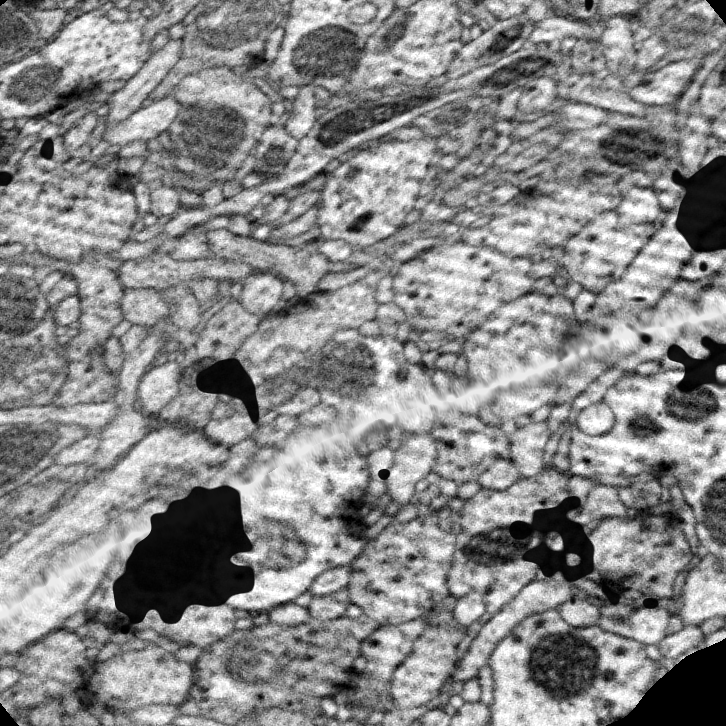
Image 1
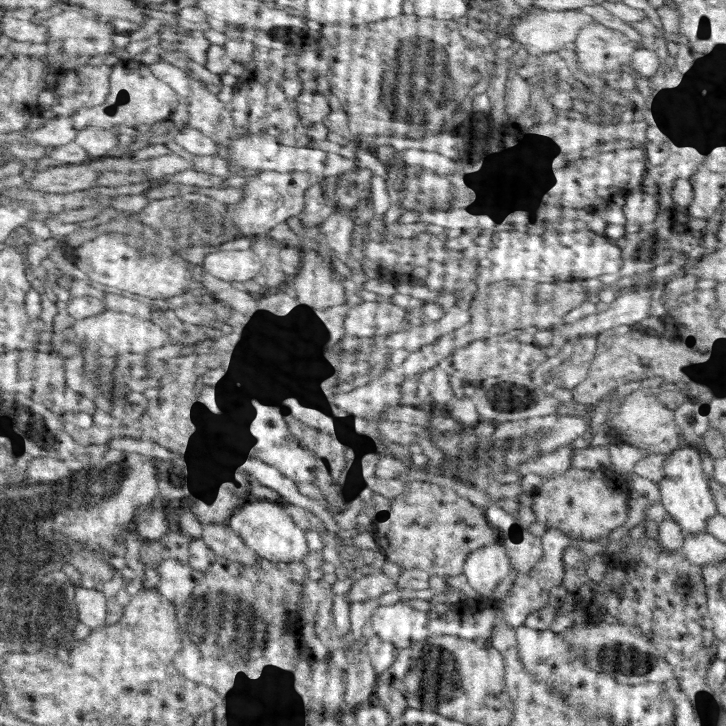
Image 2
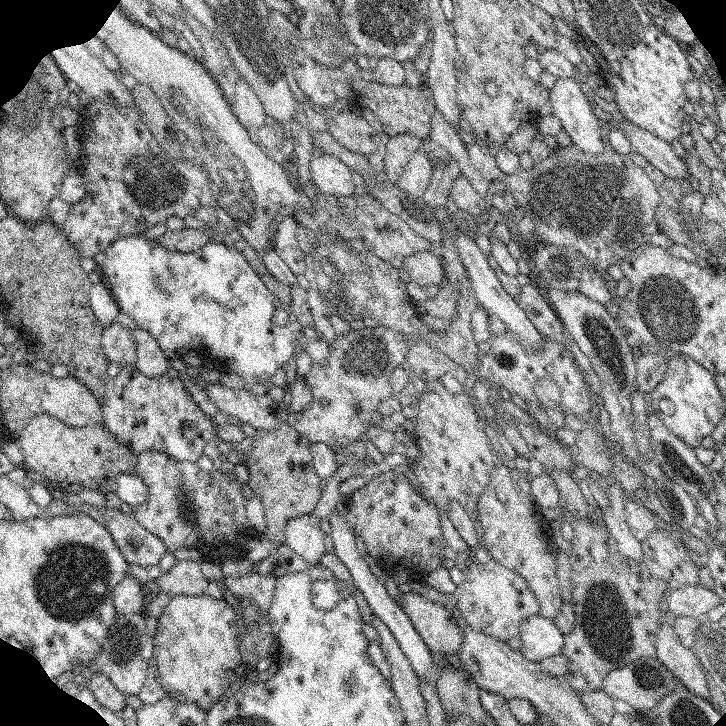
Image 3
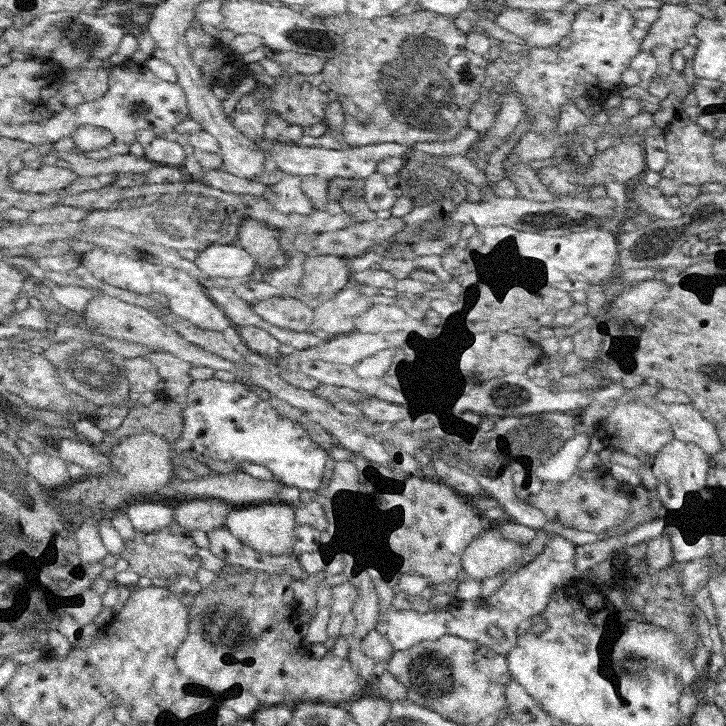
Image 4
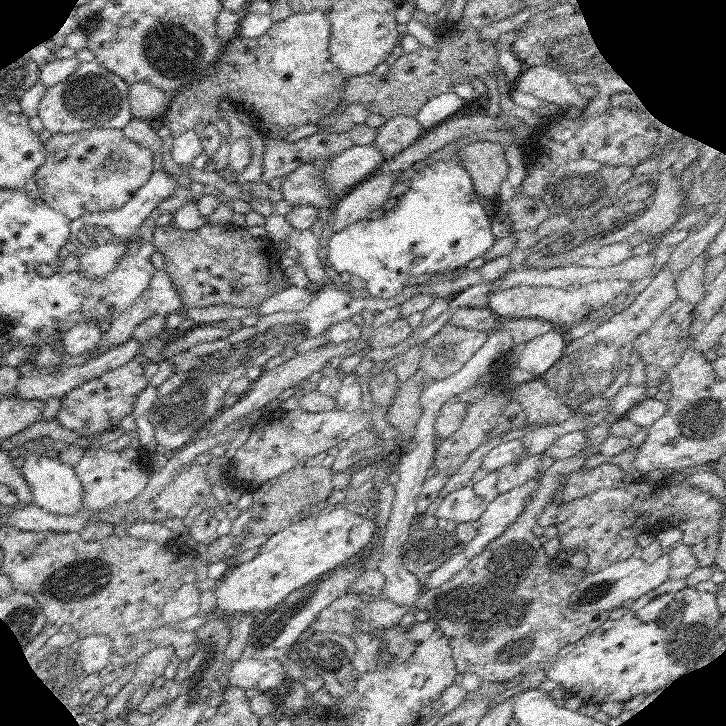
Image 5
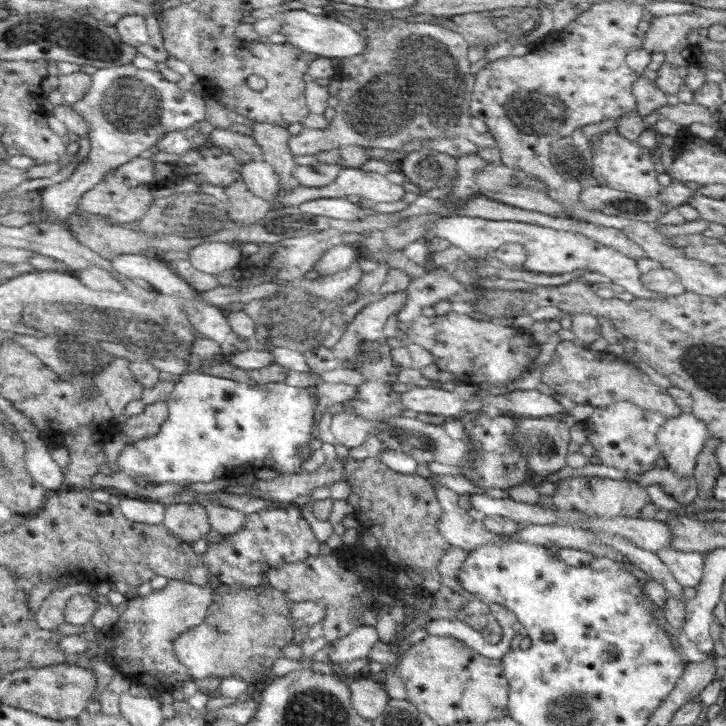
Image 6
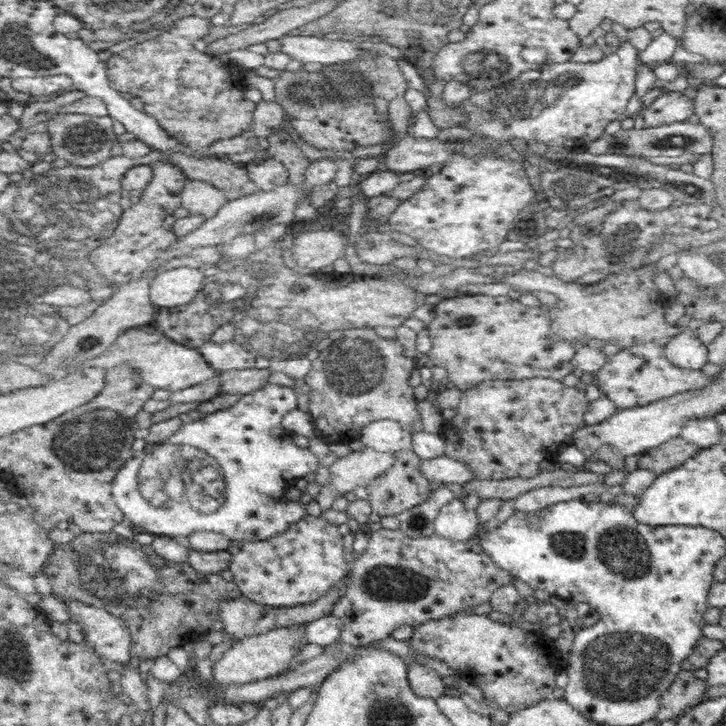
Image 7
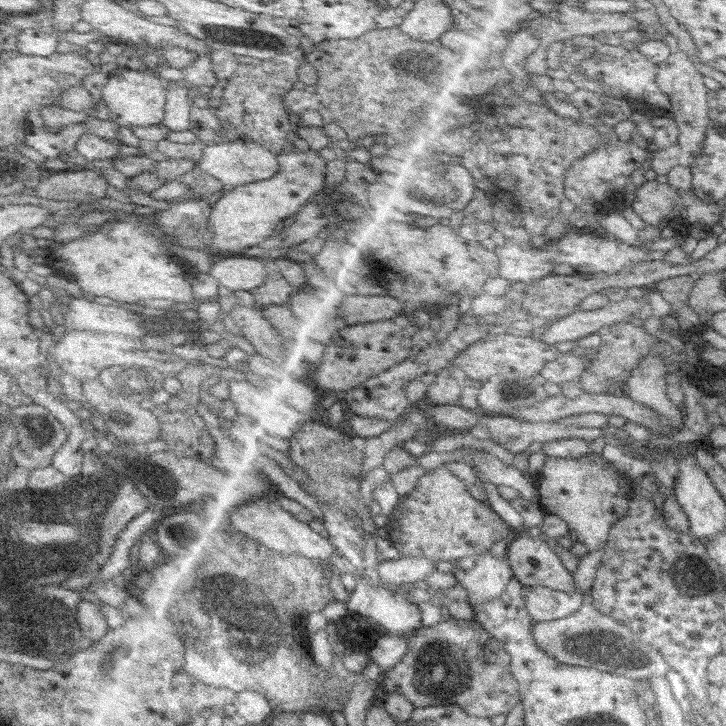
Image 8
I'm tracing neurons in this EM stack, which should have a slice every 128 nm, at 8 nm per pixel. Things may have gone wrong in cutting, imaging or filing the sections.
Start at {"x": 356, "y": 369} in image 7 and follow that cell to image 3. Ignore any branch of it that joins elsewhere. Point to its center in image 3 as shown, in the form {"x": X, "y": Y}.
{"x": 355, "y": 381}

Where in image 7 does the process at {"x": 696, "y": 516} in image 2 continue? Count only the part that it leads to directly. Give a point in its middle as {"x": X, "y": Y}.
{"x": 686, "y": 350}

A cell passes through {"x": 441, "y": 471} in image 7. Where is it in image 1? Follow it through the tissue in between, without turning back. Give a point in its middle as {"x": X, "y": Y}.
{"x": 512, "y": 406}

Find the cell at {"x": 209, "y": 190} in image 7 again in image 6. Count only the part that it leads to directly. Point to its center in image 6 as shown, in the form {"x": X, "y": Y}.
{"x": 245, "y": 209}

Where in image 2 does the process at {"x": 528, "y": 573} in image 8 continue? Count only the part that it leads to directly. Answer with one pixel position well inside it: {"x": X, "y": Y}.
{"x": 525, "y": 549}

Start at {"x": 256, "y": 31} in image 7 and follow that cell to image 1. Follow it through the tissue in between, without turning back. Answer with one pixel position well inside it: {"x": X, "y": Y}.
{"x": 124, "y": 102}

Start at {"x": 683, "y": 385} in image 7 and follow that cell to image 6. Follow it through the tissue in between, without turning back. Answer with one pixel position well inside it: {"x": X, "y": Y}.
{"x": 626, "y": 436}

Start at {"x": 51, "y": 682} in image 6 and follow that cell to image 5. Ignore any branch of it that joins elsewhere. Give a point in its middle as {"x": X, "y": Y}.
{"x": 358, "y": 2}

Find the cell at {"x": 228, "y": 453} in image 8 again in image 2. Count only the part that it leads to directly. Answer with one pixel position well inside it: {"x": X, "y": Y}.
{"x": 268, "y": 476}

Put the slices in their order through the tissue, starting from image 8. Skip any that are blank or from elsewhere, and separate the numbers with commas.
8, 2, 4, 5, 6, 3, 1, 7

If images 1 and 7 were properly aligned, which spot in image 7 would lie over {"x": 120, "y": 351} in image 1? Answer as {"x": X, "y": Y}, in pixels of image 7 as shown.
{"x": 163, "y": 238}

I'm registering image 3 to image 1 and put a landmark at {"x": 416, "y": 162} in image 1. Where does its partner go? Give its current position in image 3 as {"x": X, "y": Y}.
{"x": 572, "y": 406}

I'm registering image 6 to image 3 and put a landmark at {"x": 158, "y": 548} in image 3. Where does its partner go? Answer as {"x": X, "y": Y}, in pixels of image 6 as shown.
{"x": 353, "y": 639}

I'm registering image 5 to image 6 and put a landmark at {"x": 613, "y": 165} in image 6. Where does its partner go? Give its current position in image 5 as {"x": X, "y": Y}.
{"x": 292, "y": 674}

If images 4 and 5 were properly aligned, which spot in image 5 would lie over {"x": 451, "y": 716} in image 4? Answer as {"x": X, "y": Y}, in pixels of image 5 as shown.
{"x": 73, "y": 143}

